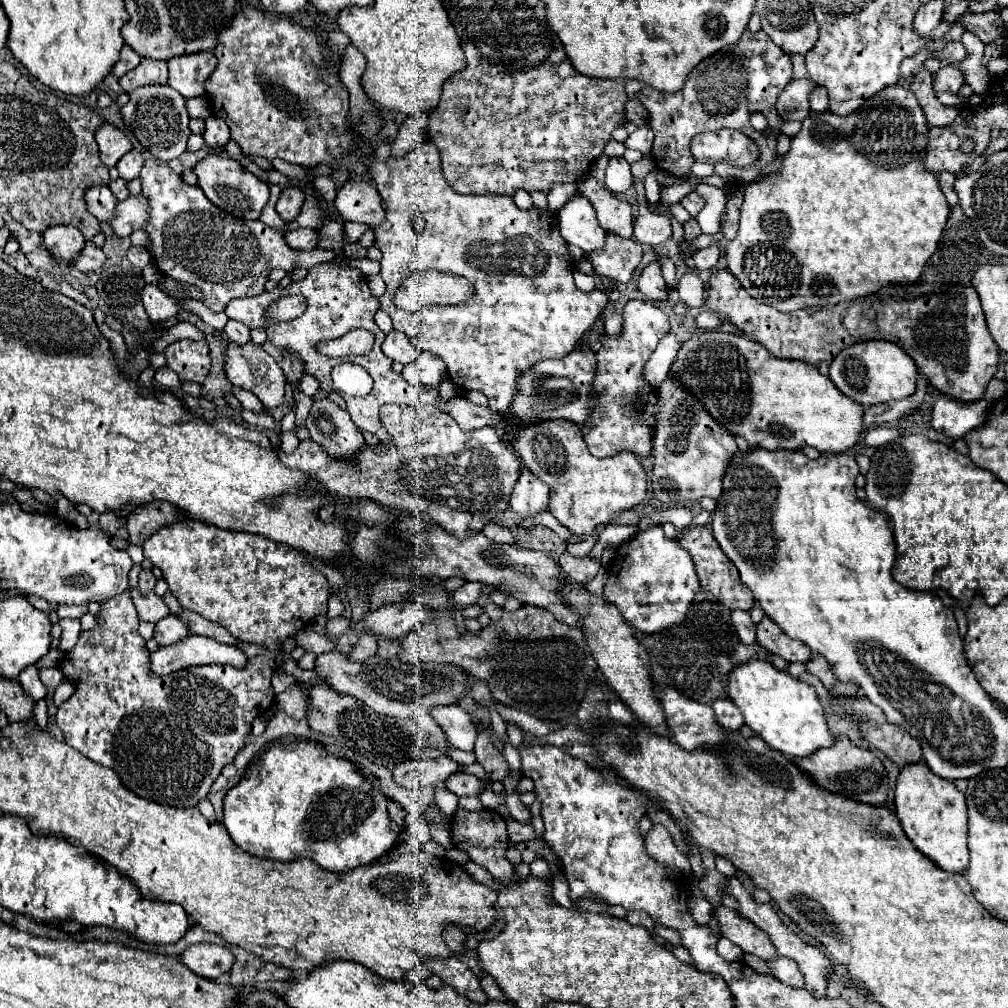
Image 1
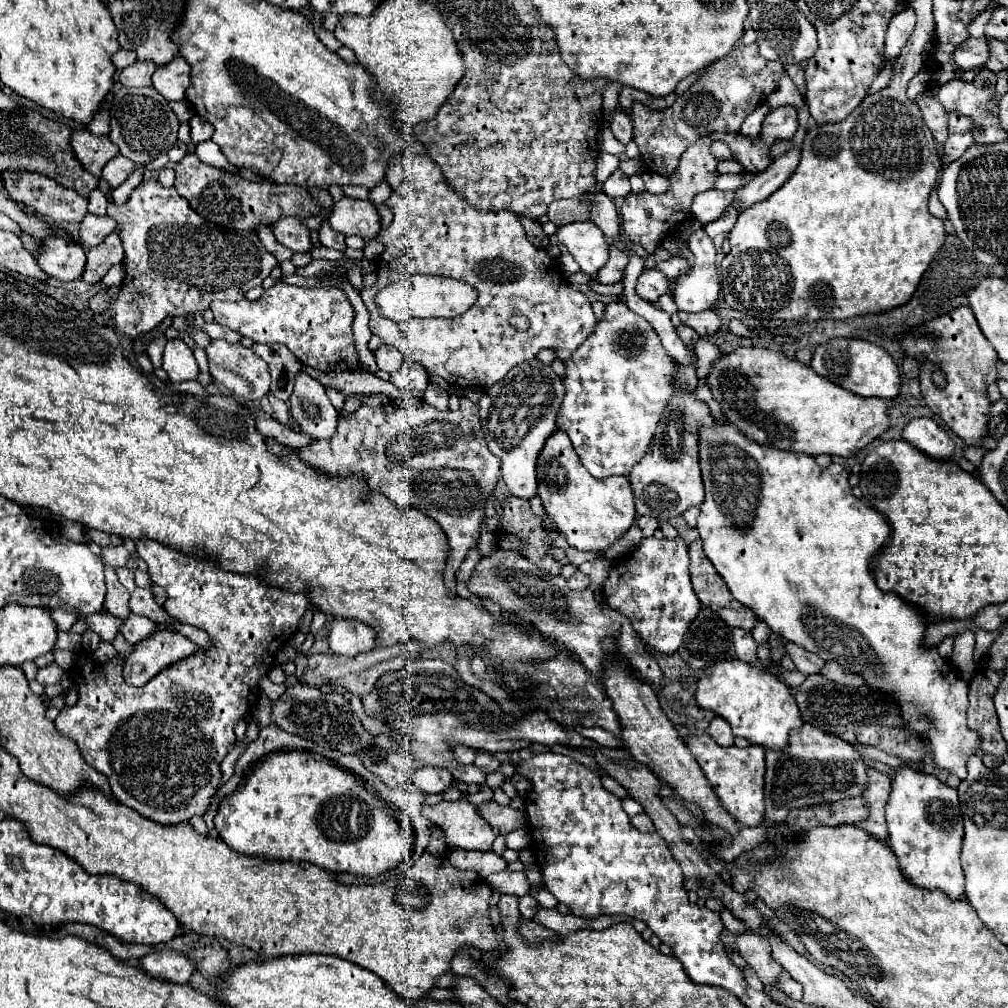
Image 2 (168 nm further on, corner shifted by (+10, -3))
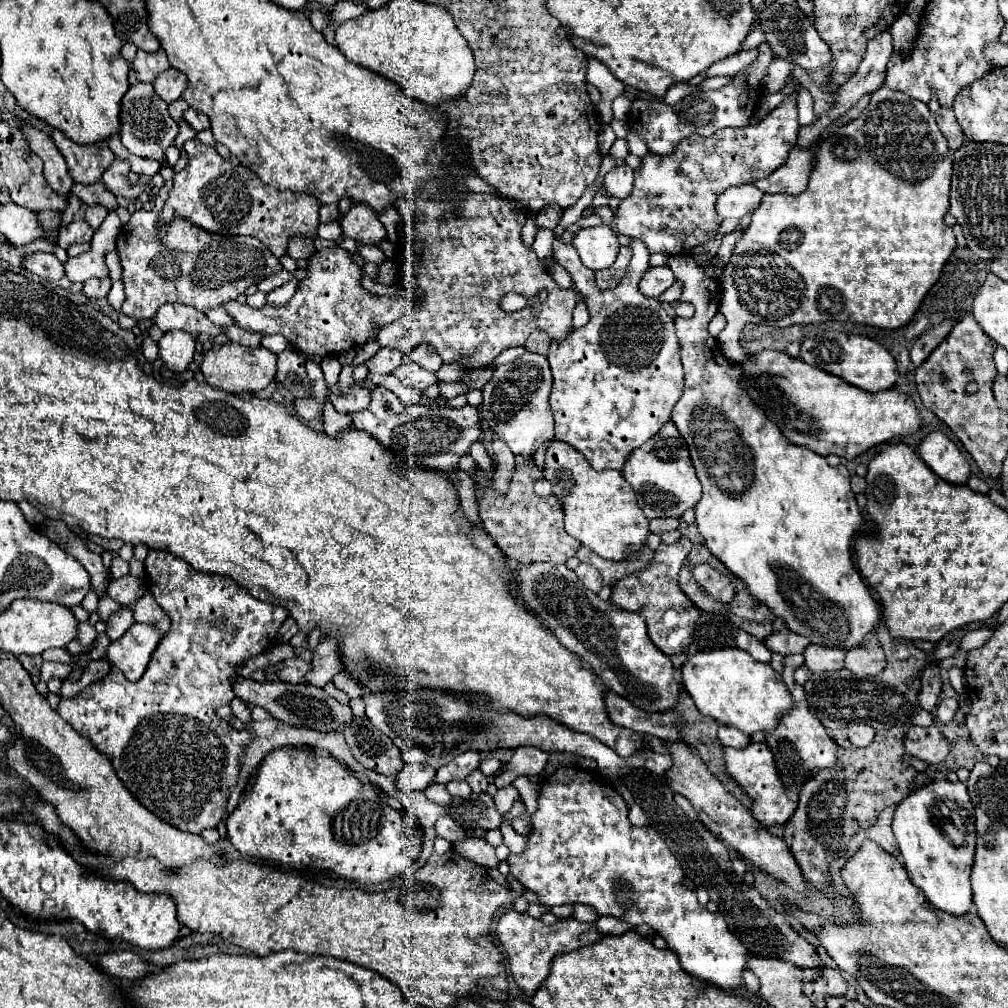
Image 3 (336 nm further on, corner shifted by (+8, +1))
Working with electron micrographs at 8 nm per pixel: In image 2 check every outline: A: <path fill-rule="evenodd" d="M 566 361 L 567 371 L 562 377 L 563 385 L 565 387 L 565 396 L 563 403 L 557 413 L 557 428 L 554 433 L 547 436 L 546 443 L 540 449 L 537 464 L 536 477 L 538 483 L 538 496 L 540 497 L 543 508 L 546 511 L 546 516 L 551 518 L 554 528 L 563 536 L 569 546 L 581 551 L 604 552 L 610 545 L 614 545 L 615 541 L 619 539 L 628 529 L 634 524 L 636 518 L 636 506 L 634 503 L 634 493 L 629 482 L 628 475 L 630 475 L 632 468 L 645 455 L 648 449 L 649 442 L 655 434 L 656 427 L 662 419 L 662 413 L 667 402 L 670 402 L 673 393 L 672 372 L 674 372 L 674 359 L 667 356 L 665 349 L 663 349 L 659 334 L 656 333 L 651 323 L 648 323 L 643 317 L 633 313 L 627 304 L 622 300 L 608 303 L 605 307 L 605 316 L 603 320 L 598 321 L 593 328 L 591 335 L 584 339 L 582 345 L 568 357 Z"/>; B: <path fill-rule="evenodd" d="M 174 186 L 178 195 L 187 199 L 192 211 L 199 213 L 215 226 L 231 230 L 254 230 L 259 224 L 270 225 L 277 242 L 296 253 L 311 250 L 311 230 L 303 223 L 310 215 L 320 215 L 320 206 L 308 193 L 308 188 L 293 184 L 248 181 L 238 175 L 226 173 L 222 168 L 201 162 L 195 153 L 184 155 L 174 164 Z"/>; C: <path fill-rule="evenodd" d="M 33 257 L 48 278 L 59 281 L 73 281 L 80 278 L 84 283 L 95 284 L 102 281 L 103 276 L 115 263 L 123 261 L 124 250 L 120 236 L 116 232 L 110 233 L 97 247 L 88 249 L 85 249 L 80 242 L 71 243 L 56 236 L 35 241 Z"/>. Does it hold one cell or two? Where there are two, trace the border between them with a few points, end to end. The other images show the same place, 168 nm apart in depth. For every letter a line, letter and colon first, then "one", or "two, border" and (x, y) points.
A: two, border (558, 429), (566, 434), (579, 461), (595, 477), (603, 478), (610, 474), (627, 476)
B: two, border (302, 220), (291, 215), (283, 215), (270, 226)
C: two, border (87, 249), (84, 264), (80, 278)

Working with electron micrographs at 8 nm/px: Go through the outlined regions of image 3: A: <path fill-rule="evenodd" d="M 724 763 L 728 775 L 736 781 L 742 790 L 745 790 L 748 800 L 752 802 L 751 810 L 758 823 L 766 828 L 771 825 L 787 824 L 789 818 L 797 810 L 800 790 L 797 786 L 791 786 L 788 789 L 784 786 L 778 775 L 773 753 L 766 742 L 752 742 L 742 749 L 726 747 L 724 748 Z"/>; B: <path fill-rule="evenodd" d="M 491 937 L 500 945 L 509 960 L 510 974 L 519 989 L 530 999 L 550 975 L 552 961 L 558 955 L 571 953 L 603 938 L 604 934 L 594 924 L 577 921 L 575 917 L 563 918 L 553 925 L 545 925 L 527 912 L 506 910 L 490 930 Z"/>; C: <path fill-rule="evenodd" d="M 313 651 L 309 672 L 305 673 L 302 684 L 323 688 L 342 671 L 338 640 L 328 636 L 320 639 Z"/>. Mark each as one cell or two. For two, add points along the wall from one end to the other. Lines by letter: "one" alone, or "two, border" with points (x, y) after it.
A: one
B: one
C: one

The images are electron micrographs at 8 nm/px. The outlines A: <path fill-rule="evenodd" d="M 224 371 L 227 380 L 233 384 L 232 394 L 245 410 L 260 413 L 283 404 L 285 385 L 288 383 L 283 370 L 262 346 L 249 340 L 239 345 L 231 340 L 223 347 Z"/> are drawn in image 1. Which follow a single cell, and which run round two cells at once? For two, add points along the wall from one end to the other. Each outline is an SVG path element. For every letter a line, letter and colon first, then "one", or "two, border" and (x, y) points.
A: two, border (234, 387), (242, 387), (250, 391), (264, 408)

